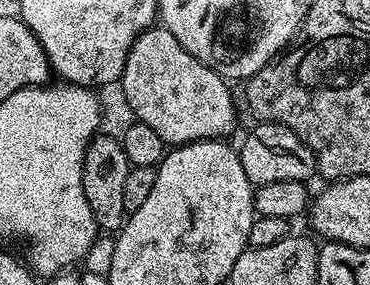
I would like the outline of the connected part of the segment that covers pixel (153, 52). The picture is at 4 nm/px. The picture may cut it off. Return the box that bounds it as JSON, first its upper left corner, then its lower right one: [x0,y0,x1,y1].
[118,25,236,145]

